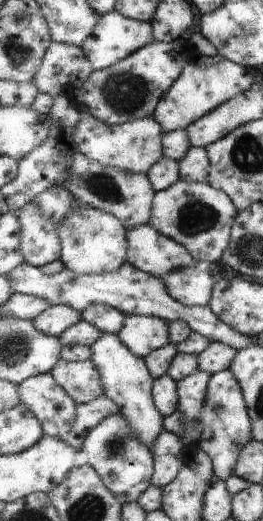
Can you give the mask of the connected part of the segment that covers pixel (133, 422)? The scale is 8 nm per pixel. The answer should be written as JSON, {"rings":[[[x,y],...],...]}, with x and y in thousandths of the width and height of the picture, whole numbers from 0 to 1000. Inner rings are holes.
{"rings":[[[395,641],[388,651],[365,655],[365,662],[354,662],[350,670],[357,674],[350,691],[395,724],[403,756],[456,779],[471,804],[510,823],[517,839],[582,868],[586,850],[620,829],[620,800],[608,797],[608,789],[586,781],[574,743],[589,727],[570,720],[551,693],[544,687],[502,681],[471,666],[471,655],[449,641]]]}

